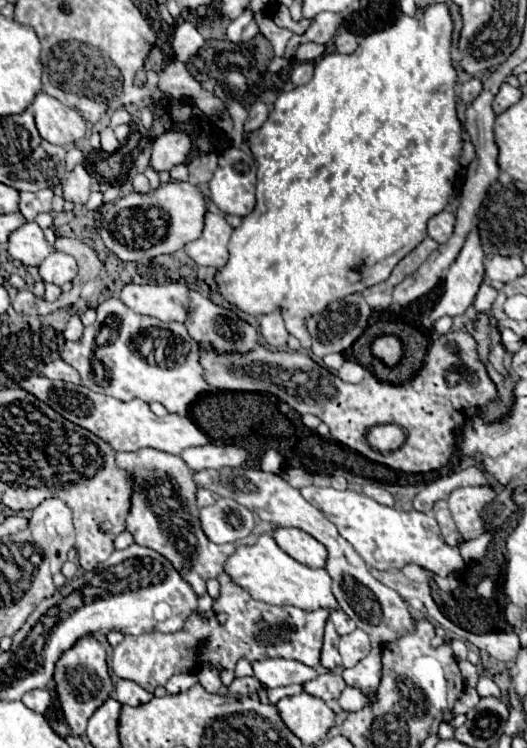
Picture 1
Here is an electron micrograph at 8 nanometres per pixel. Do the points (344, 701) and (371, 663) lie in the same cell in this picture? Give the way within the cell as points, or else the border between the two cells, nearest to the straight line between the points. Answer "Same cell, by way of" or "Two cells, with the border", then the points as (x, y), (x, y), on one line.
Two cells, with the border (347, 686), (357, 687), (357, 690), (363, 691), (366, 695), (369, 695), (371, 698)

